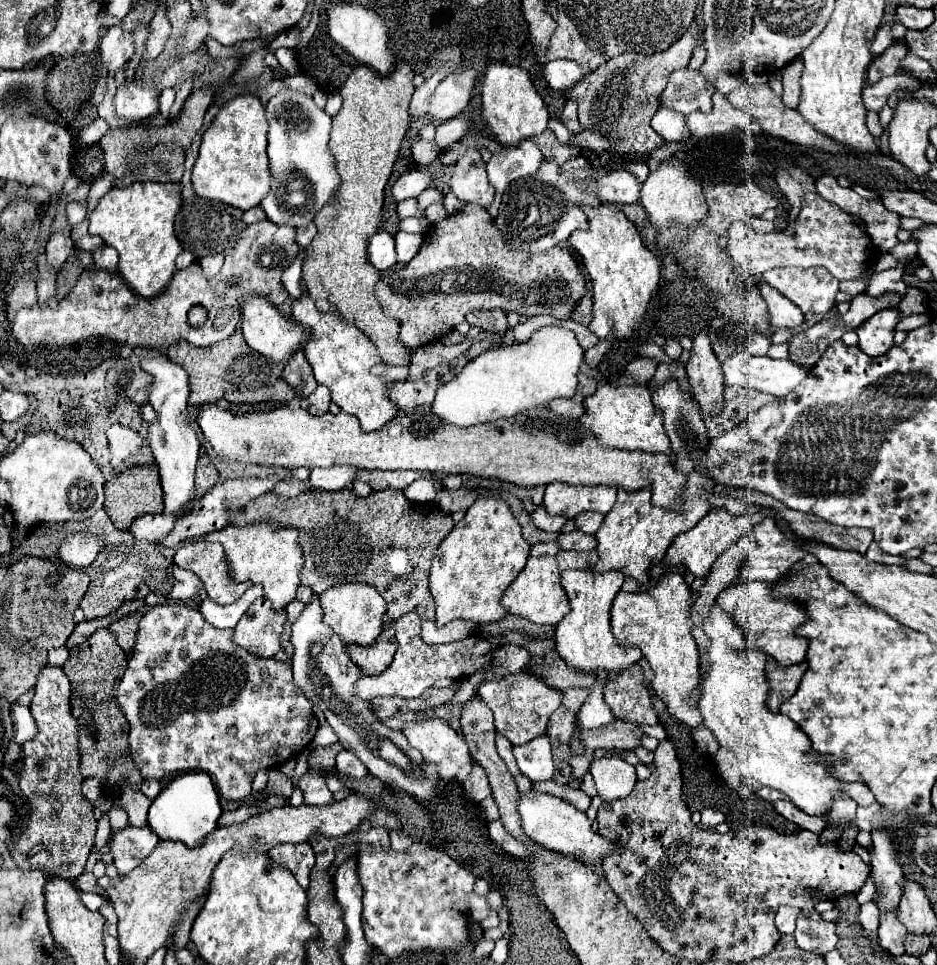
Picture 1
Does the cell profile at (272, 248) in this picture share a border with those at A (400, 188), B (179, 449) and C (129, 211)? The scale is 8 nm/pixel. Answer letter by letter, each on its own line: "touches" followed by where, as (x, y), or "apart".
A: apart
B: touches (157, 348)
C: touches (139, 293)

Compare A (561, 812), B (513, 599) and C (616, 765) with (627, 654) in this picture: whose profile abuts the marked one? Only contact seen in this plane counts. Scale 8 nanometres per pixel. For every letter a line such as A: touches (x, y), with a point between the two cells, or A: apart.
A: apart
B: touches (565, 592)
C: apart

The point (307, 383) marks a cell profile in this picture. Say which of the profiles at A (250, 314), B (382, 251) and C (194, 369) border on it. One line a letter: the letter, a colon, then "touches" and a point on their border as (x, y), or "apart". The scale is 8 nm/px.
A: touches (291, 354)
B: apart
C: touches (282, 370)

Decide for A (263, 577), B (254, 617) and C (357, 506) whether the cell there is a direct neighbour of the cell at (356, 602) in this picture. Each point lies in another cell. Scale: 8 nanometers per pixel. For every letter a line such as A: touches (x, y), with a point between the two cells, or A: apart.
A: apart
B: apart
C: touches (360, 583)

